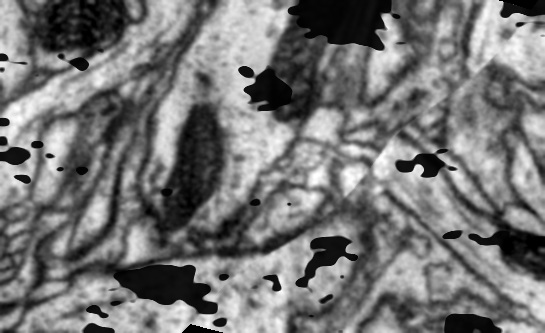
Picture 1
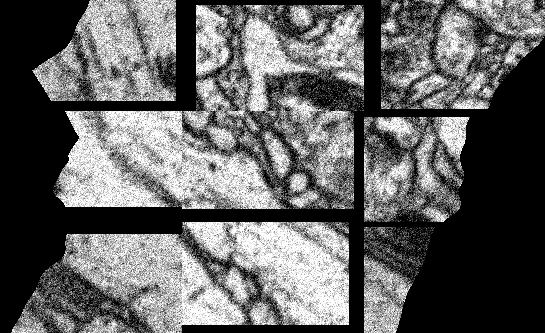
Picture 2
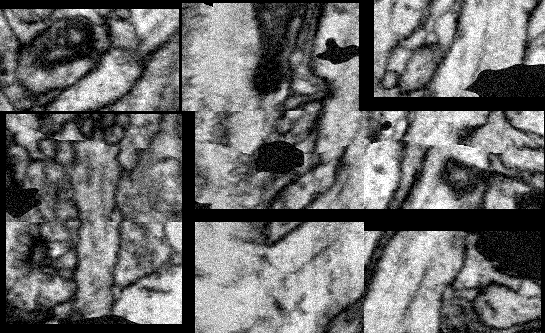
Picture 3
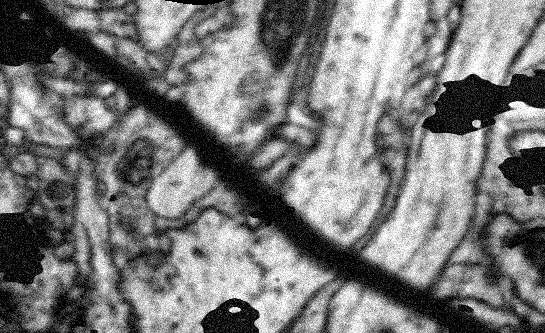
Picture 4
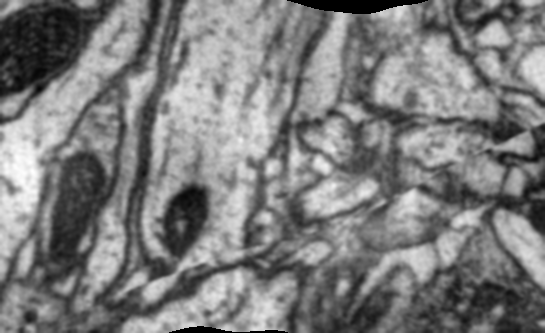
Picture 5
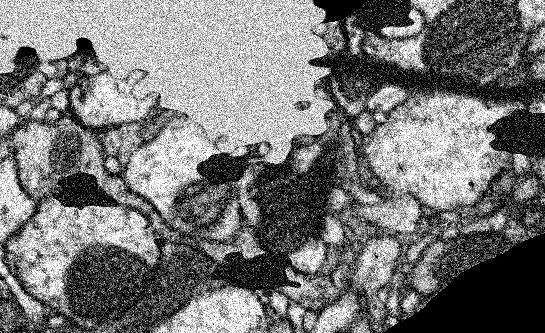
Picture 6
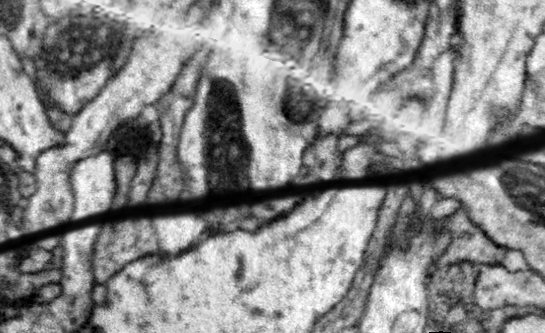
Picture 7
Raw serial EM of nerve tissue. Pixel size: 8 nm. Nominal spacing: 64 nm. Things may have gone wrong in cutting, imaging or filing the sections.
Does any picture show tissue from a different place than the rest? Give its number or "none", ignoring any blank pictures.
6

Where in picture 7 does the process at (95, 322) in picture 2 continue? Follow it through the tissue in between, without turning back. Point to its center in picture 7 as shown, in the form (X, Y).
(492, 288)

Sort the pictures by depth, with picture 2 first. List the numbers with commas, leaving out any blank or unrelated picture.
2, 4, 3, 7, 1, 5

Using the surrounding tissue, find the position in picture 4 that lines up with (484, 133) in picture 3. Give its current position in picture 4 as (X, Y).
(484, 166)

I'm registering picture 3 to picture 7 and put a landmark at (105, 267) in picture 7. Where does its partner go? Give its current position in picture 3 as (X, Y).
(117, 277)

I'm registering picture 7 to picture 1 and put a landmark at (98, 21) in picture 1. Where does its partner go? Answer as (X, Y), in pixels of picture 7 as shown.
(96, 41)

